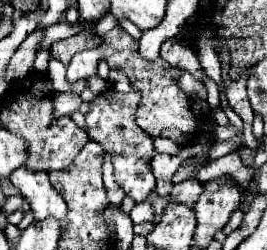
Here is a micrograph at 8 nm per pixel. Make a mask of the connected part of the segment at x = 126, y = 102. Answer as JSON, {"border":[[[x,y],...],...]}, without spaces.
{"border":[[[108,89],[92,101],[92,109],[90,109],[90,113],[86,113],[88,139],[100,143],[104,147],[104,151],[112,151],[116,181],[122,185],[126,195],[132,197],[136,203],[144,201],[156,185],[156,179],[154,179],[152,167],[150,167],[150,161],[154,155],[152,137],[146,131],[142,131],[134,119],[134,113],[138,109],[138,99],[140,97],[136,91],[118,93],[114,89]]]}

